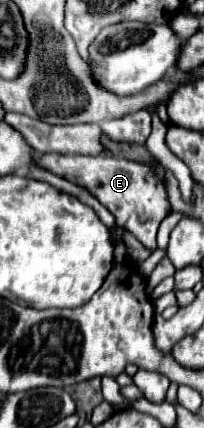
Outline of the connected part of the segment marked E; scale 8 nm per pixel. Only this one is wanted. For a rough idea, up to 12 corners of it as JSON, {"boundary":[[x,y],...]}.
{"boundary":[[43,154],[33,162],[87,188],[147,250],[171,212],[147,164]]}

